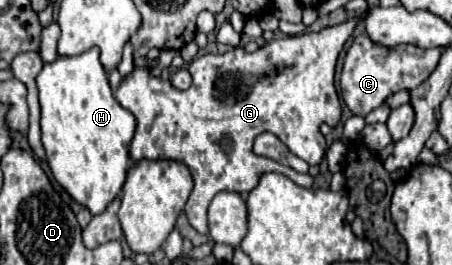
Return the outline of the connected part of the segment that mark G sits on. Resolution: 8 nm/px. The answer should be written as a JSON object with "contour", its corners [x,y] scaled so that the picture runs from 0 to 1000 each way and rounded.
{"contour":[[[774,68],[708,121],[628,136],[584,166],[562,204],[518,181],[496,211],[429,219],[416,242],[425,279],[425,325],[416,340],[389,340],[354,287],[332,294],[336,257],[301,249],[252,347],[265,400],[301,445],[288,604],[376,596],[420,634],[429,702],[407,800],[442,883],[460,883],[460,762],[491,717],[549,732],[566,709],[575,664],[593,649],[628,657],[659,702],[688,709],[692,672],[681,653],[659,653],[602,596],[566,589],[558,566],[562,521],[580,498],[602,498],[646,581],[686,626],[708,619],[721,574],[708,468],[743,483],[757,438],[739,325],[743,226],[792,75]]]}

